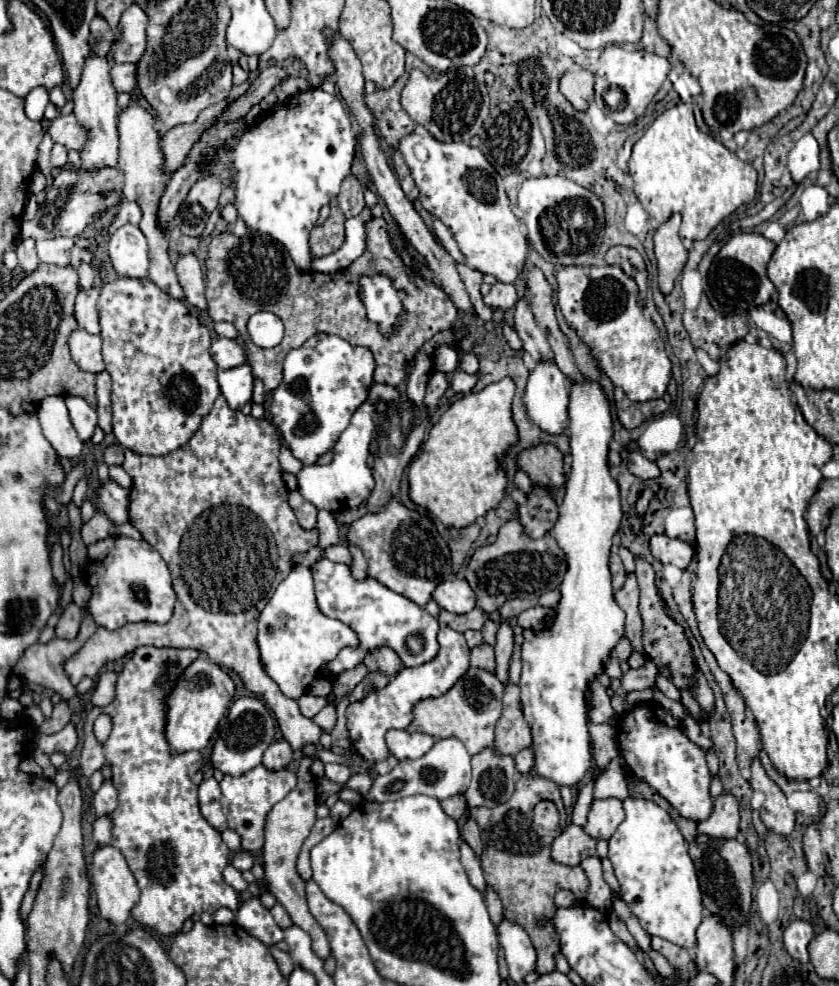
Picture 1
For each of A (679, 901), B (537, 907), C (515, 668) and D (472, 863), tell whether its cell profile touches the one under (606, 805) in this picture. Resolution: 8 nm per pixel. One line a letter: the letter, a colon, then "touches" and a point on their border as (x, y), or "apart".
A: touches (620, 822)
B: apart
C: apart
D: apart

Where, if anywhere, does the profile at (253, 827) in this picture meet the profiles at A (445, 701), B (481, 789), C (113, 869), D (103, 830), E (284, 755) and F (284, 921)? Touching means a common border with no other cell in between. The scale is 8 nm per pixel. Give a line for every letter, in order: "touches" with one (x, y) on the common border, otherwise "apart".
A: apart
B: apart
C: apart
D: apart
E: touches (274, 769)
F: apart

